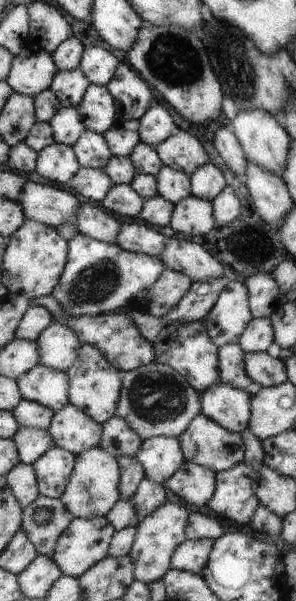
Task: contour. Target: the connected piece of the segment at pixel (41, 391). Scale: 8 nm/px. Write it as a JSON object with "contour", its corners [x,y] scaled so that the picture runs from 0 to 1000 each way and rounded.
{"contour":[[[132,604],[61,634],[84,664],[149,672],[179,686],[206,686],[243,671],[240,632],[226,619]]]}

